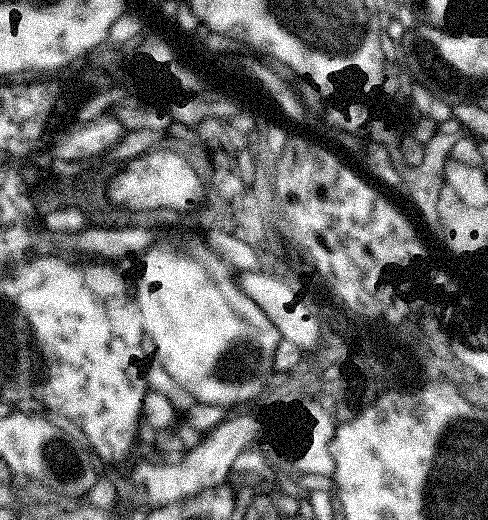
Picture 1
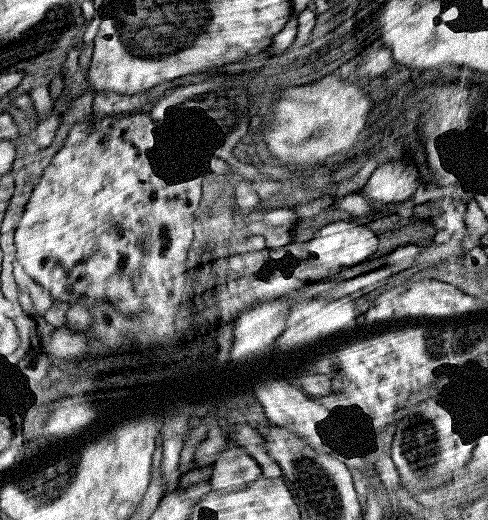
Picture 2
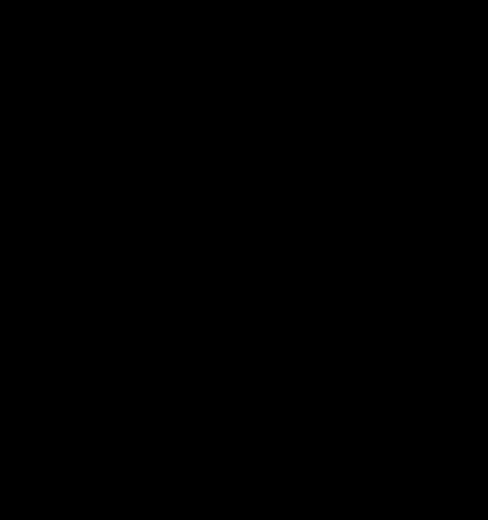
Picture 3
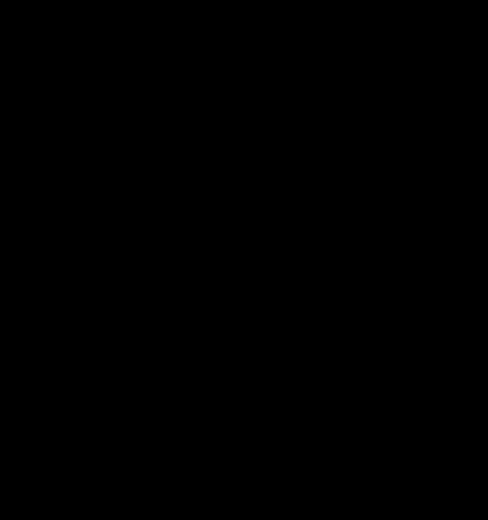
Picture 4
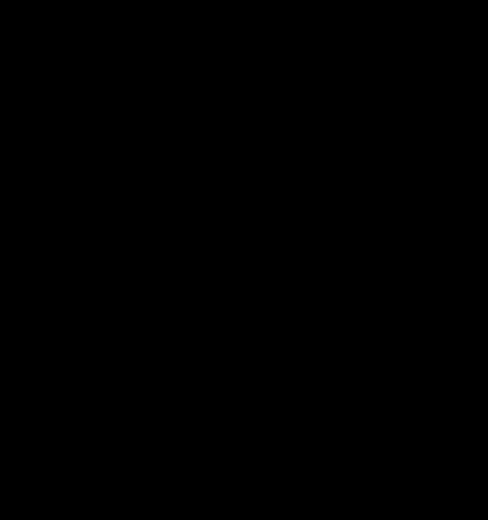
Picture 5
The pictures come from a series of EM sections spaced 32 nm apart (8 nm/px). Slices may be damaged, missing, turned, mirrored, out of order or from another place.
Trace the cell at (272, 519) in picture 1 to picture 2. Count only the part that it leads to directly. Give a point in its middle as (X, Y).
(236, 468)

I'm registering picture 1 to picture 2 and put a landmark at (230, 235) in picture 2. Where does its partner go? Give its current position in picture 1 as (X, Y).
(259, 214)

